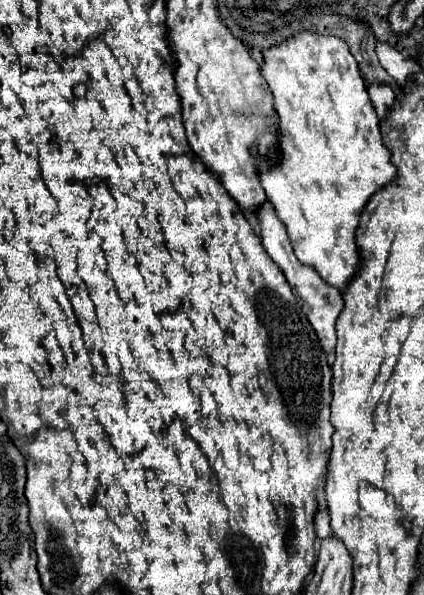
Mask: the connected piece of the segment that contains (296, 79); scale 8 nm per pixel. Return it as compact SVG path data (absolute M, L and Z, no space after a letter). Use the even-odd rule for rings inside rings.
M300 32L294 38L272 46L264 52L262 76L274 94L274 108L280 118L280 162L272 166L258 166L262 188L274 206L276 216L288 230L296 258L302 264L312 266L324 282L344 290L362 264L354 236L360 214L376 190L396 182L398 168L390 162L390 150L384 146L380 120L354 56L344 40L336 36Z

